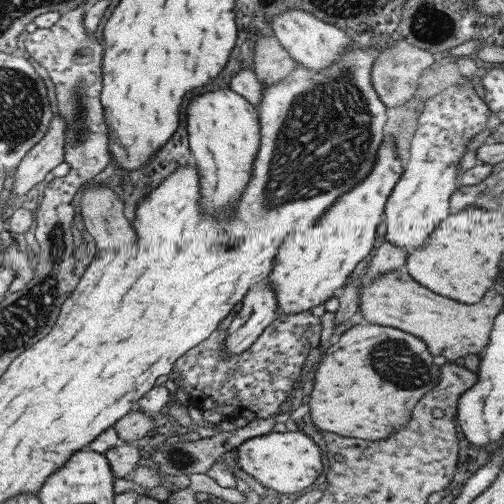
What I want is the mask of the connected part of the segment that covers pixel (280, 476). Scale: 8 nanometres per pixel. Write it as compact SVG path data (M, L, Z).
M289 426L245 439L233 450L233 457L237 465L264 488L285 494L308 488L323 470L319 446Z

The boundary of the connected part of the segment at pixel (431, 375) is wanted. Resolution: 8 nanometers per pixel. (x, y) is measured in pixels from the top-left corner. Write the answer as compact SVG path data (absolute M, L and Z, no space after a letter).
M374 323L365 326L353 326L335 338L339 338L339 340L337 340L335 344L329 346L327 356L321 360L319 368L315 370L315 384L313 384L311 398L309 398L309 414L311 414L311 421L315 424L315 427L321 428L321 430L327 430L327 432L335 432L335 434L339 434L339 436L371 440L371 442L375 442L375 440L385 440L385 438L389 436L389 430L391 430L391 434L393 434L395 430L399 430L399 428L403 428L403 426L407 425L409 418L411 418L411 410L413 410L415 402L435 386L435 382L439 379L441 361L434 358L428 352L427 346L425 346L425 343L423 343L419 337L401 332L395 328L375 325Z

